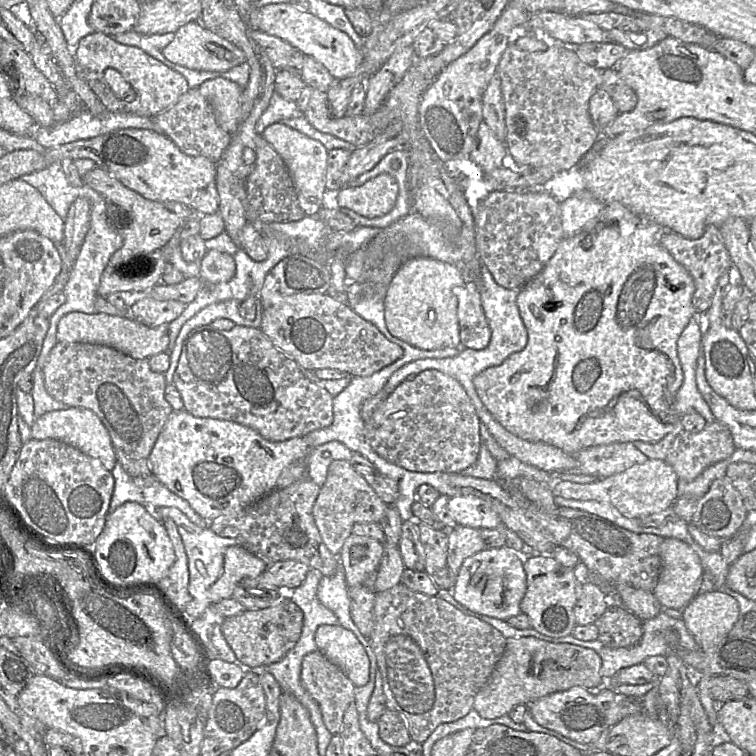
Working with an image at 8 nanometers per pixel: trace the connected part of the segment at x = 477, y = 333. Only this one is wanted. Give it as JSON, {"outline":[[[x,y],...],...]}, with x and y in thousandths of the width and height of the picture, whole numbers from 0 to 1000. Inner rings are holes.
{"outline":[[[618,373],[606,392],[604,419],[608,437],[608,456],[626,463],[646,458],[649,435],[636,402],[634,378]]]}

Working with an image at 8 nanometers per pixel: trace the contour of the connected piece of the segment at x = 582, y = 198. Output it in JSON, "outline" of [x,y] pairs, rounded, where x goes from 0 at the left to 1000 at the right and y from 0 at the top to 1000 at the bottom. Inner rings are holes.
{"outline":[[[775,250],[761,255],[755,262],[741,270],[742,292],[746,315],[755,313],[787,290],[800,271],[791,266]]]}

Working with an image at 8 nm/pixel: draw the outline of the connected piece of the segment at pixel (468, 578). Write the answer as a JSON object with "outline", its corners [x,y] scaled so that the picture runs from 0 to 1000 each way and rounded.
{"outline":[[[673,725],[638,728],[614,741],[597,780],[598,788],[619,807],[660,820],[687,813],[697,778],[692,745],[690,734]]]}

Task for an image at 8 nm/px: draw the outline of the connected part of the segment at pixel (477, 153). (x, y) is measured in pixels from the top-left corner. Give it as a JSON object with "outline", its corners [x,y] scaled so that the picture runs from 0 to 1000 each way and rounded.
{"outline":[[[639,160],[632,171],[622,210],[643,230],[664,222],[665,210],[673,205],[668,189],[653,179],[648,168]]]}

